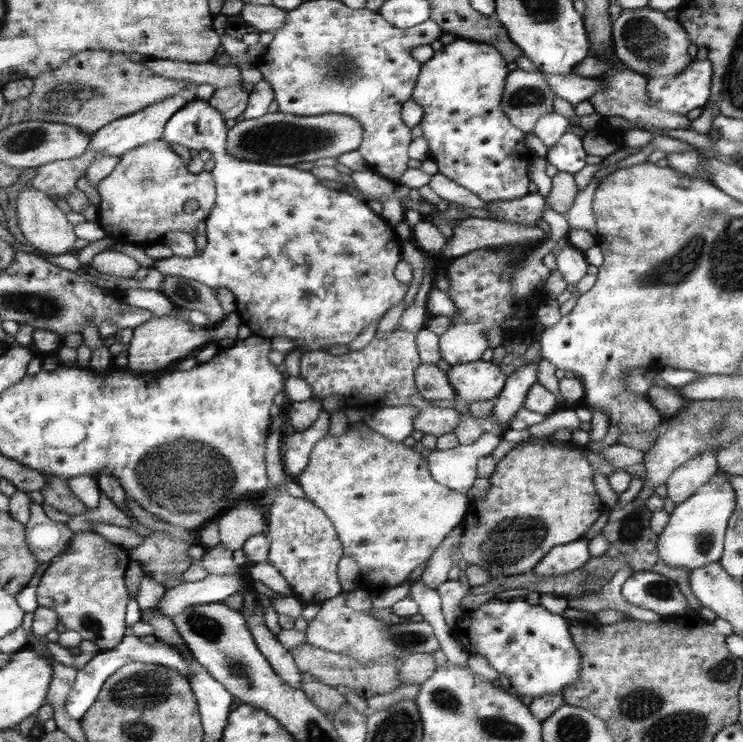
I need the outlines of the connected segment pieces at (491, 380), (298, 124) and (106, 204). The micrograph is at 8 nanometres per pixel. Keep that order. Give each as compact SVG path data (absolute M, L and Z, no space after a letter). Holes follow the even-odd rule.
M482 359L450 365L447 377L458 400L465 400L467 403L494 400L507 379L499 365Z
M276 111L257 119L244 119L226 132L226 152L239 160L290 167L321 158L334 158L356 151L363 142L363 125L341 114L296 116Z
M162 139L143 144L120 157L116 169L97 184L100 226L116 241L148 245L157 243L168 232L196 230L200 220L206 220L215 207L218 193L210 172L192 174L182 158ZM196 200L198 208L186 212L184 204Z

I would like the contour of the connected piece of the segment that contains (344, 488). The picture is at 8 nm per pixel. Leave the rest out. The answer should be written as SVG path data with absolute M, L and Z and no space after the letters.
M364 424L348 429L342 436L328 433L319 440L306 470L295 479L303 488L305 499L309 503L314 501L334 522L339 540L343 542L344 554L354 557L360 566L358 584L370 586L372 591L402 585L414 568L424 564L439 550L452 528L462 522L470 506L466 494L432 480L428 460L416 453L418 449L406 447L402 441L388 440Z

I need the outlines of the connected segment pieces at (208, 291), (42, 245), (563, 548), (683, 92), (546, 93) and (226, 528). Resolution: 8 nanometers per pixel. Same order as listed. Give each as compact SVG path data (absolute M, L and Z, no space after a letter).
M164 276L164 282L159 289L170 298L180 309L198 310L209 314L209 326L212 328L227 318L227 313L214 294L212 287L200 281L188 280L182 276Z
M27 185L18 192L17 220L22 234L28 240L29 249L51 255L73 252L74 241L77 239L75 226L70 224L66 214L56 206L55 201L47 194Z
M585 539L554 547L537 563L532 572L538 578L573 573L588 563L591 557L588 545L589 541Z
M694 60L686 71L670 77L653 78L648 82L648 102L654 108L679 115L705 106L710 96L710 76L714 76L712 62Z
M513 68L506 76L500 109L522 132L531 132L544 113L554 111L556 94L540 72Z
M242 500L232 504L222 516L219 516L219 538L232 552L240 550L248 538L266 532L265 516L257 500Z

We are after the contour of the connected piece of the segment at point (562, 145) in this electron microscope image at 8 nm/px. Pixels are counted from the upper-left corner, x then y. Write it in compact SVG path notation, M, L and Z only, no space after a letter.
M565 132L551 147L545 159L559 172L576 175L586 166L586 151L582 139L574 133Z

